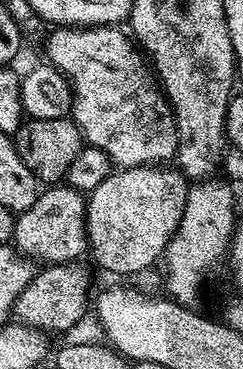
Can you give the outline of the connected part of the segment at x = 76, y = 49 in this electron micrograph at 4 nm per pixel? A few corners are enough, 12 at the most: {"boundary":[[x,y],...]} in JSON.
{"boundary":[[115,25],[56,26],[44,50],[70,117],[113,167],[176,157],[176,119]]}

